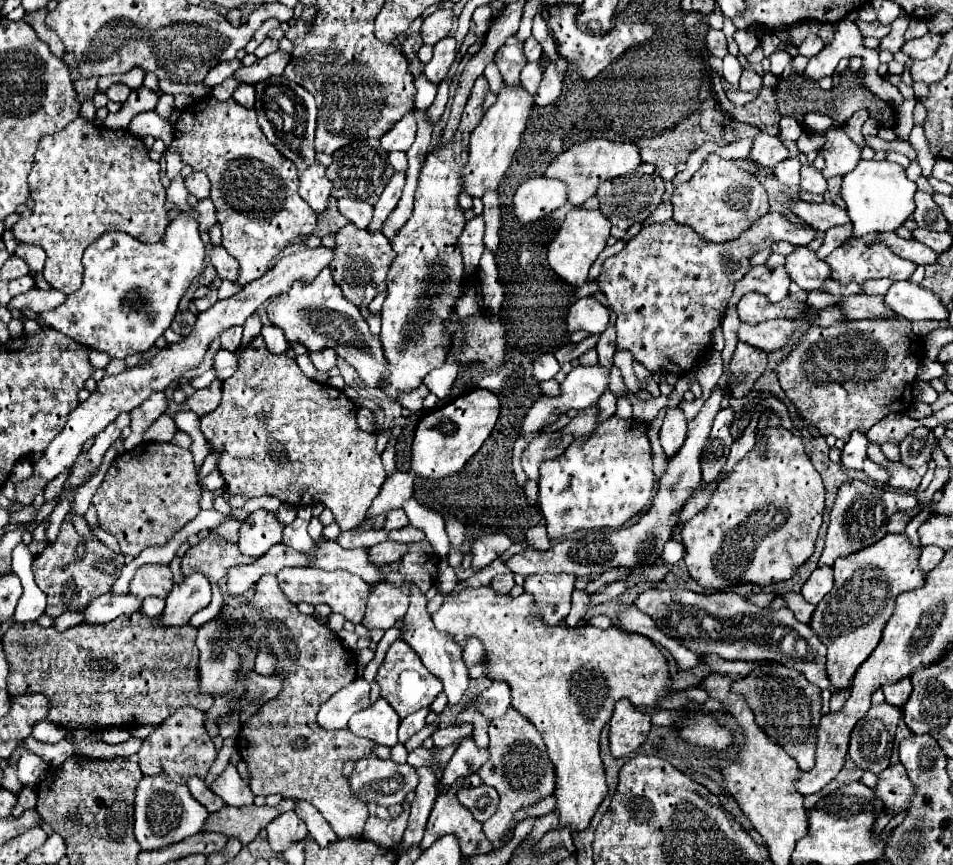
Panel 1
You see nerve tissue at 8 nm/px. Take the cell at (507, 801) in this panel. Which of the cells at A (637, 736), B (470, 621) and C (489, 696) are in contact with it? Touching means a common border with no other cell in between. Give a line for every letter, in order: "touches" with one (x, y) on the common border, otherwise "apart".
A: apart
B: touches (543, 742)
C: touches (500, 716)

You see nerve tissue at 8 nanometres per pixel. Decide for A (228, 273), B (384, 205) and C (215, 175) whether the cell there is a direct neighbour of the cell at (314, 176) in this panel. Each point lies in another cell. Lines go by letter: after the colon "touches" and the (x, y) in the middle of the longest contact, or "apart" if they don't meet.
A: apart
B: apart
C: touches (303, 198)

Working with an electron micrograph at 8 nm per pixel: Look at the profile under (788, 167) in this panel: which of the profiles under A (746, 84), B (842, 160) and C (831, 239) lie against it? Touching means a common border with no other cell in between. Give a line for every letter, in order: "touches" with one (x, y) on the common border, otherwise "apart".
A: apart
B: apart
C: apart

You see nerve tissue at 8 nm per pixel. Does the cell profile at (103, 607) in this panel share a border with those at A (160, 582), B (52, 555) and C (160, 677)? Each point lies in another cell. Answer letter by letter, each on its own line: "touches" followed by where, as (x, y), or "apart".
A: touches (135, 595)
B: touches (95, 598)
C: touches (111, 620)

